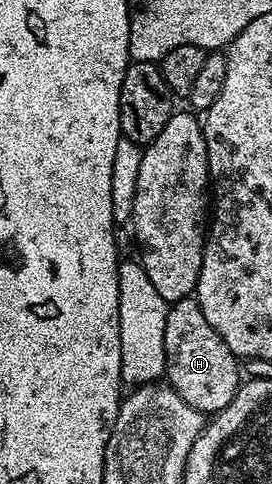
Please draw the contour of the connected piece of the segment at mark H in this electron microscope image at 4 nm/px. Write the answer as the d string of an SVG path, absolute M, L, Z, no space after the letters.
M197 297L181 298L173 303L168 312L168 324L164 324L164 352L166 353L166 372L164 375L168 385L181 396L184 404L192 404L203 416L213 416L219 410L232 404L232 396L236 396L240 385L240 362L236 355L220 340L216 328L208 324L204 312L200 308Z

